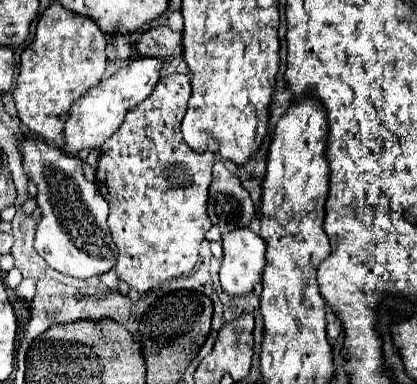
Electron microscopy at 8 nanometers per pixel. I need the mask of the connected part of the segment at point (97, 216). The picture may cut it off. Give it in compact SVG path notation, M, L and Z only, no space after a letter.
M18 138L16 146L22 156L22 168L26 176L36 184L36 202L42 210L42 218L36 228L36 252L58 272L74 278L98 276L116 266L118 250L112 242L106 218L108 202L96 192L96 184L84 178L84 170L78 158L62 154L60 148L38 144L32 138Z

